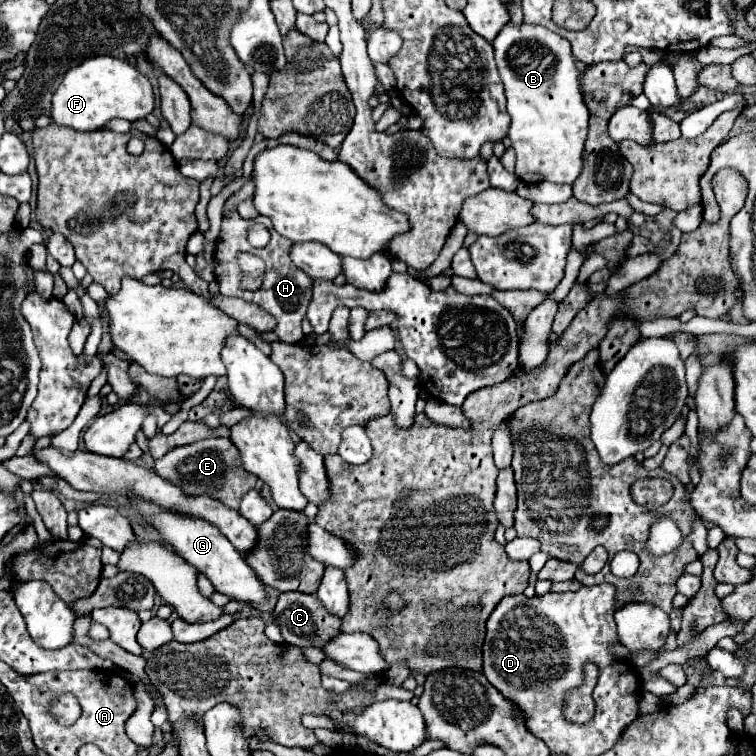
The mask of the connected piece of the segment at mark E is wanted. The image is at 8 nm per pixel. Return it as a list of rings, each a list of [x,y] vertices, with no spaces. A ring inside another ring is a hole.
[[[207,438],[187,446],[179,446],[155,462],[155,472],[161,474],[165,480],[171,480],[175,486],[183,488],[183,492],[217,498],[233,510],[239,508],[239,498],[257,482],[253,474],[247,474],[243,470],[239,452],[229,438]],[[231,466],[239,466],[239,470],[231,470]]]

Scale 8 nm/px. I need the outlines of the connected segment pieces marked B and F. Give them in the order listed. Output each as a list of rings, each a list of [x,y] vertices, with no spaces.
[[[507,24],[493,40],[495,62],[505,84],[507,112],[511,116],[509,138],[517,156],[515,174],[521,182],[553,182],[553,184],[573,184],[583,170],[583,150],[587,140],[587,120],[589,110],[583,102],[581,72],[575,66],[571,44],[567,38],[535,24]]]
[[[99,56],[89,58],[87,62],[79,64],[77,68],[71,68],[63,82],[59,84],[55,96],[53,96],[53,110],[51,118],[59,126],[69,126],[79,132],[91,132],[99,130],[105,122],[113,118],[123,120],[141,120],[147,114],[151,114],[155,108],[155,96],[151,82],[135,70],[131,64],[111,58],[111,56]]]

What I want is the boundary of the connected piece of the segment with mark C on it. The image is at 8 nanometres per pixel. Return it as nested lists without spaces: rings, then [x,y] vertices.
[[[299,592],[281,594],[279,602],[273,610],[273,622],[279,626],[283,640],[287,644],[293,644],[299,648],[305,648],[305,646],[323,648],[341,632],[339,618],[331,618],[331,614],[327,614],[327,610],[323,610],[323,604],[319,602],[319,598],[315,594],[299,594]]]

